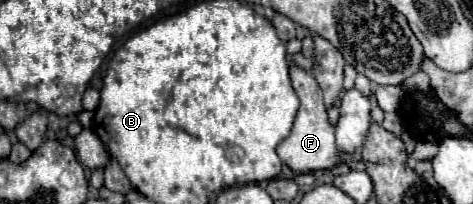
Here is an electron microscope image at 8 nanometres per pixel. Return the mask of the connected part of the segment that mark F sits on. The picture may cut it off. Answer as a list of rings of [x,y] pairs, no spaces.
[[[290,64],[290,82],[300,100],[300,110],[296,114],[290,136],[278,144],[278,156],[286,166],[290,166],[298,174],[314,172],[314,170],[328,170],[334,164],[338,164],[340,152],[334,142],[334,126],[328,122],[328,112],[322,102],[322,90],[316,84],[312,74],[308,74],[302,68],[296,68],[294,64]]]

